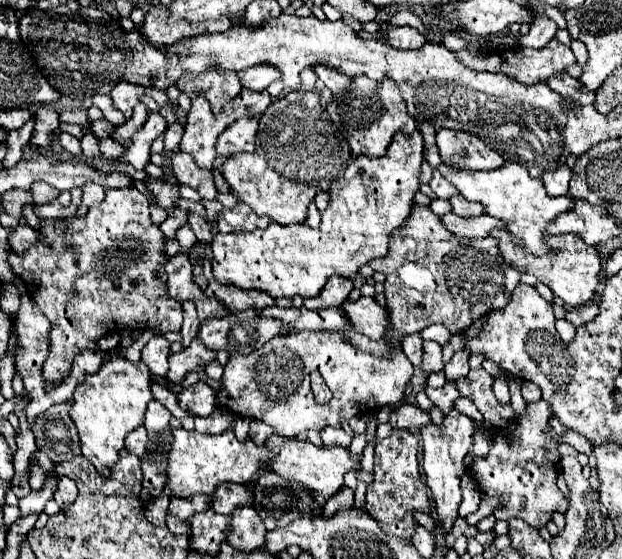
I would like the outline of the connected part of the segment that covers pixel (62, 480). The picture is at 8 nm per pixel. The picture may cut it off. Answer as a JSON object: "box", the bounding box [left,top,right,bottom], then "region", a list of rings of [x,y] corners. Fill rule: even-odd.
{"box":[48,471,78,509],"region":[[[52,471],[48,477],[58,477],[58,491],[56,491],[54,499],[56,499],[56,503],[60,505],[60,509],[66,509],[68,505],[72,505],[72,501],[76,501],[76,497],[78,497],[76,483],[74,483],[72,479],[68,479],[68,477],[56,475],[54,471]]]}

